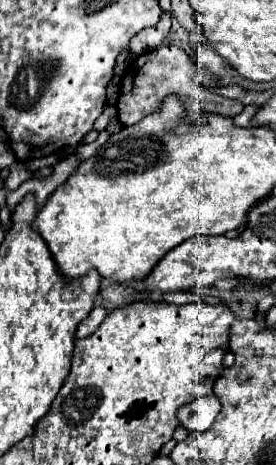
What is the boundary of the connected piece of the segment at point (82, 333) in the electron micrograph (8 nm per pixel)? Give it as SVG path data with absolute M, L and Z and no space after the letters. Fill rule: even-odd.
M95 307L83 321L81 325L77 327L77 337L87 337L89 333L93 333L99 325L101 325L101 319L107 315L107 309L105 307Z

